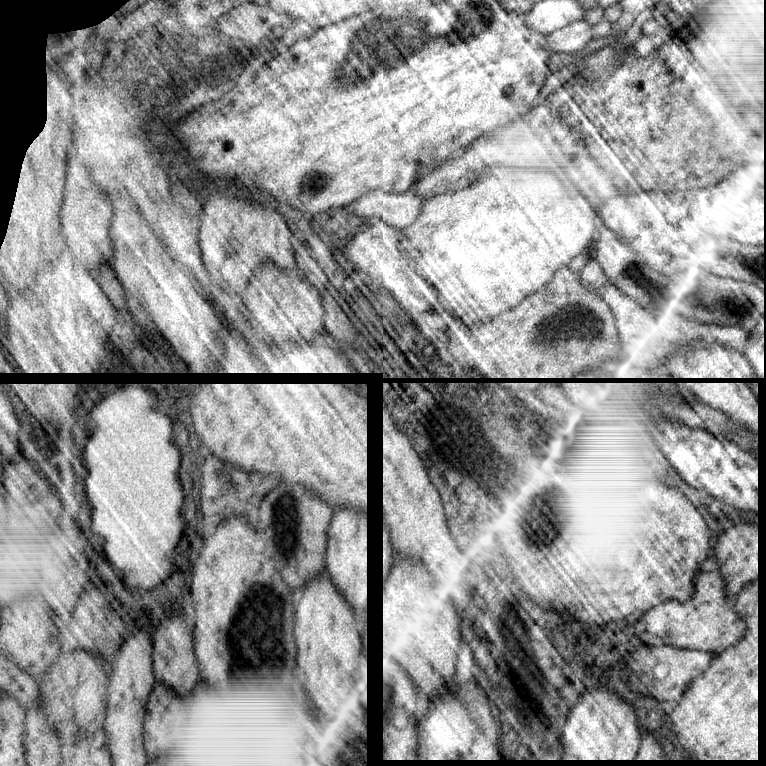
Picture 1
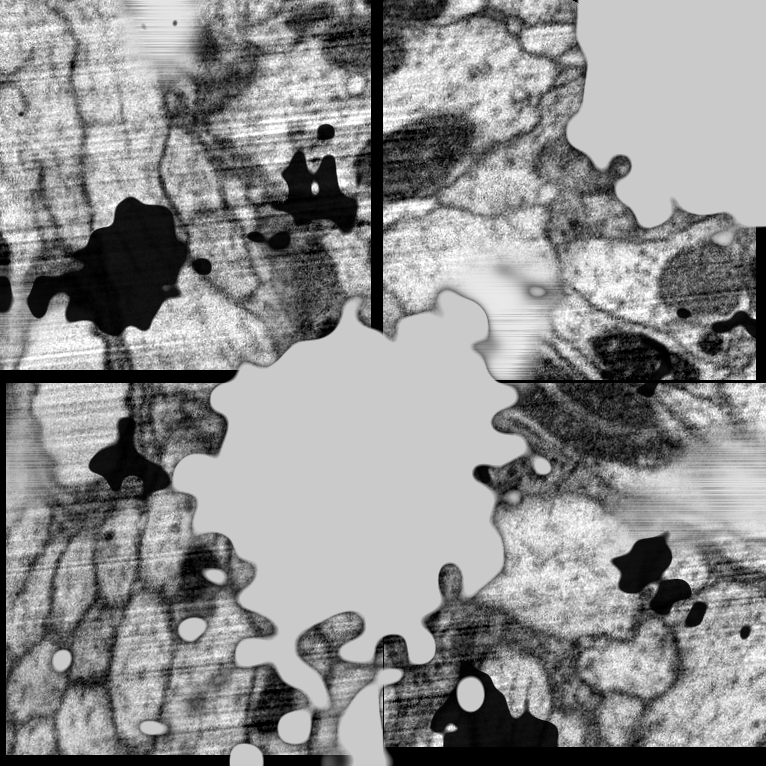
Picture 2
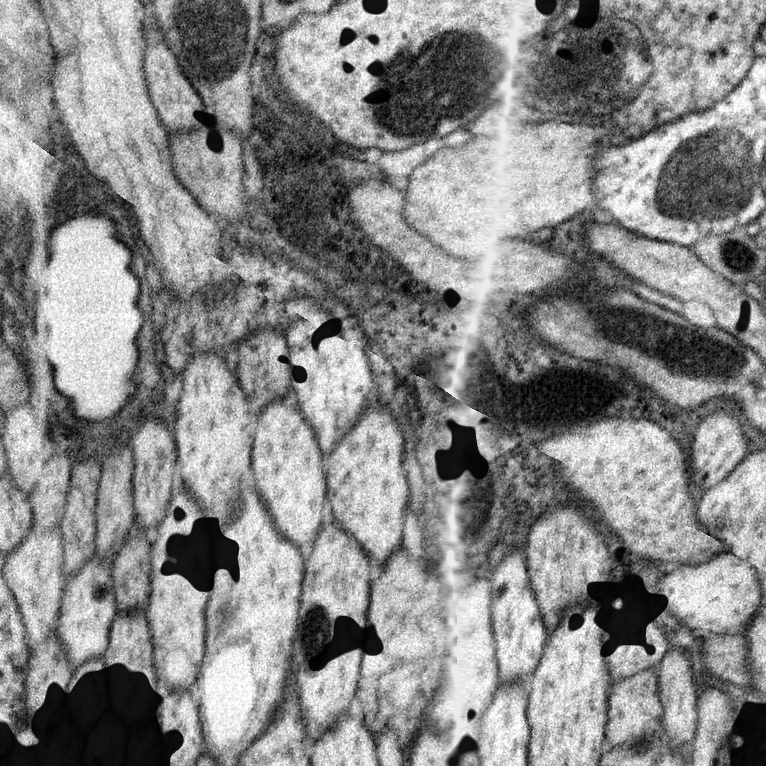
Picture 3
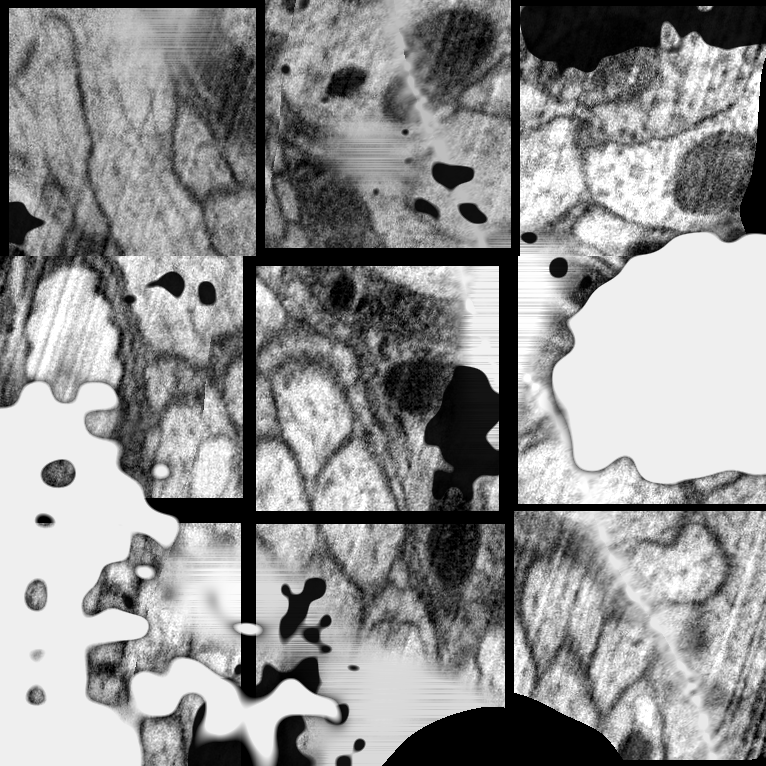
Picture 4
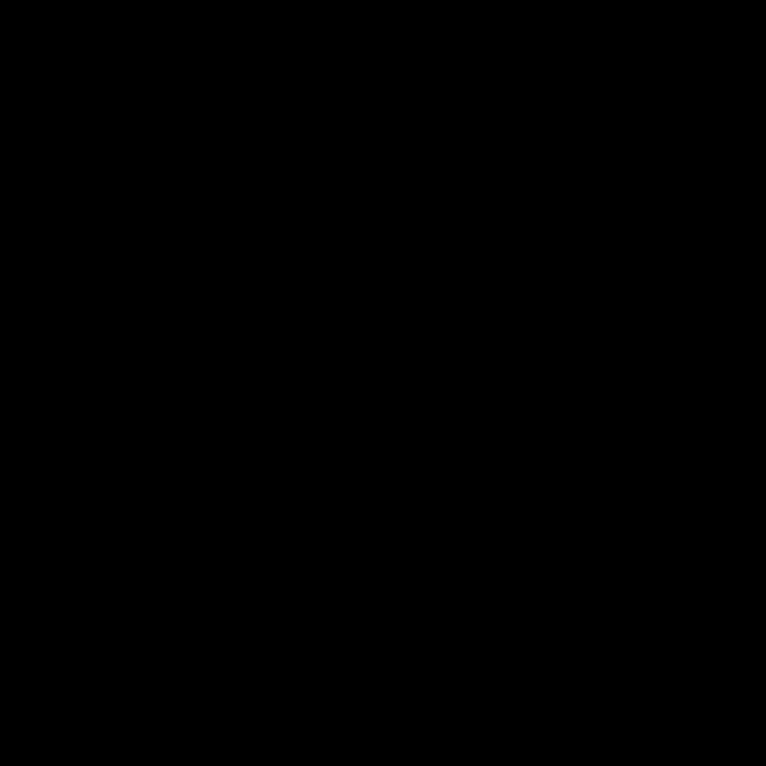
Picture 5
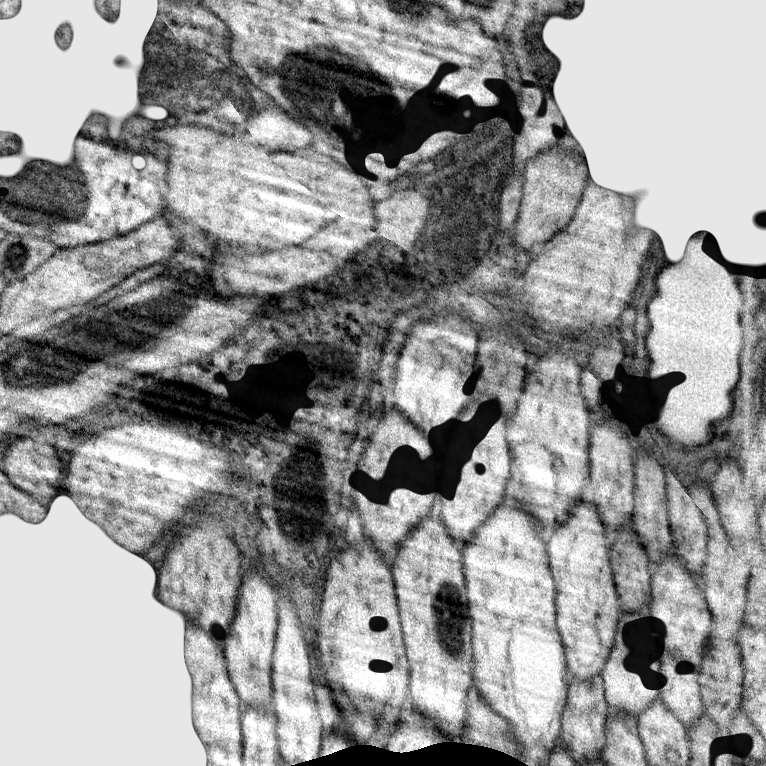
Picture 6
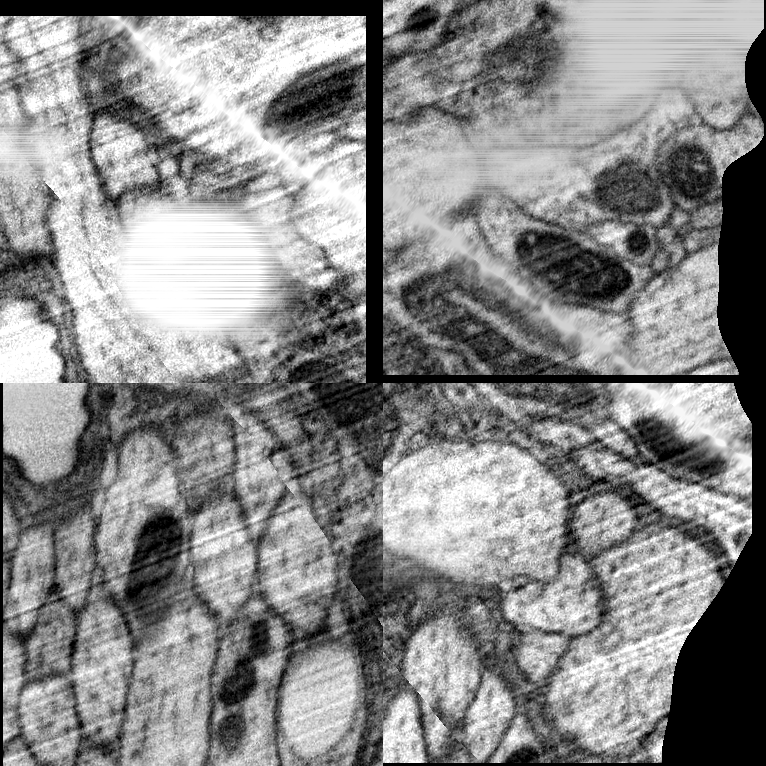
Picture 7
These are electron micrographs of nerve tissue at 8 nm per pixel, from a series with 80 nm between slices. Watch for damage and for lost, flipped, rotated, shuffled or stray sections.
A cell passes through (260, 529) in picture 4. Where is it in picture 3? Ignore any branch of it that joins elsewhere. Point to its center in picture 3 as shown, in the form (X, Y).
(289, 475)

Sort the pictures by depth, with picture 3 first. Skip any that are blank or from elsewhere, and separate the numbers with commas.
3, 6, 4, 2, 7, 1

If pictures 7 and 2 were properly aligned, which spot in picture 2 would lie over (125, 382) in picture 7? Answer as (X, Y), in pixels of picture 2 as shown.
(188, 398)

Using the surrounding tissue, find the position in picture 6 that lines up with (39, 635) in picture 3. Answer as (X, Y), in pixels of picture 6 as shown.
(725, 609)

